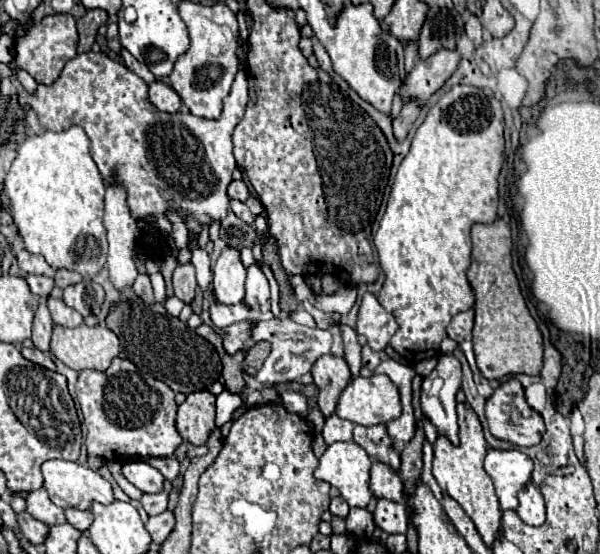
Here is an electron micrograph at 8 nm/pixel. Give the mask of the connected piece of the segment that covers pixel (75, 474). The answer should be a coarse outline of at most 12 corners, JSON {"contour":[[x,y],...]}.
{"contour":[[67,460],[41,466],[43,488],[61,508],[111,504],[111,484]]}

